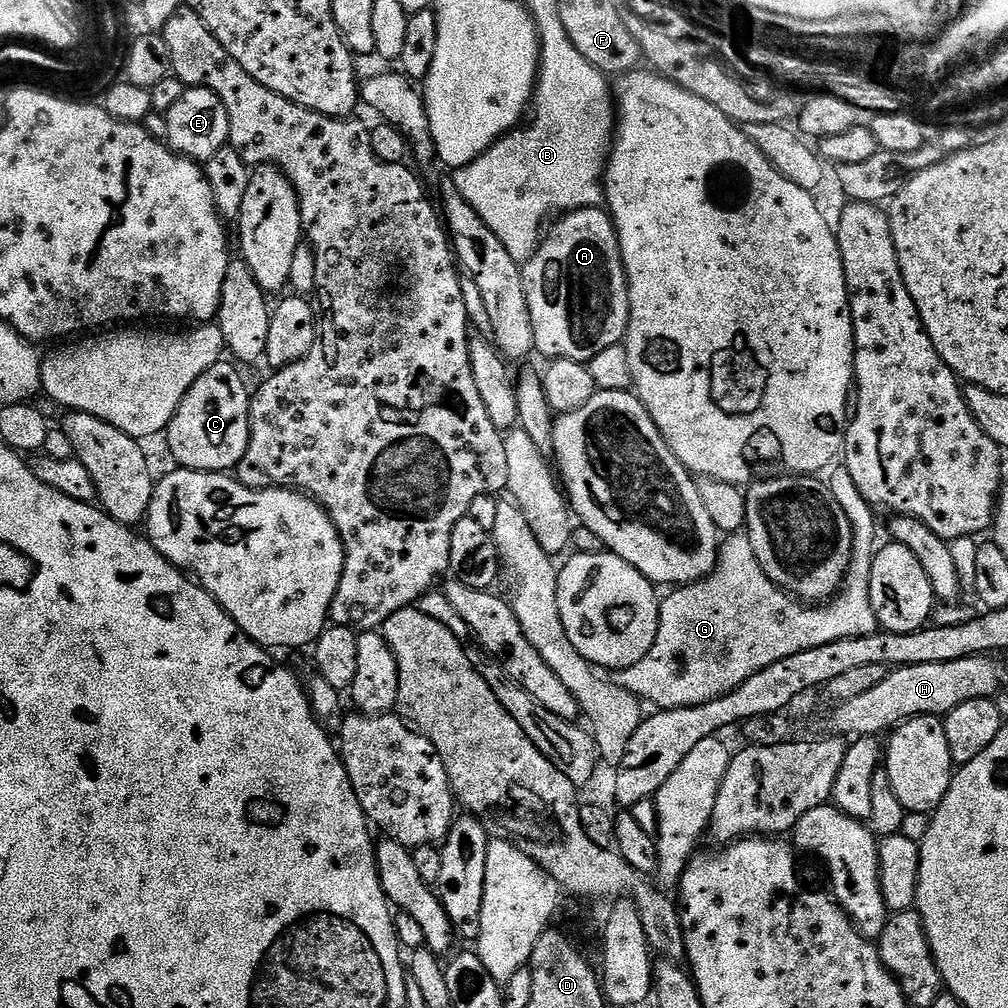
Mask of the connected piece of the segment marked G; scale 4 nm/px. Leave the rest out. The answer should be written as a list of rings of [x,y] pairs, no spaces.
[[[836,467],[831,469],[832,477],[827,477],[826,483],[834,498],[838,498],[838,506],[842,506],[850,522],[852,557],[844,582],[831,599],[809,606],[785,592],[762,570],[750,546],[747,531],[729,532],[721,539],[720,552],[716,555],[716,569],[709,576],[697,580],[695,584],[677,587],[669,591],[672,593],[668,597],[665,595],[661,599],[658,634],[654,638],[654,646],[650,646],[650,654],[646,654],[646,658],[642,658],[642,662],[638,662],[633,668],[615,671],[613,683],[632,692],[641,701],[649,700],[656,704],[652,706],[660,710],[698,706],[716,700],[727,692],[733,692],[738,686],[742,686],[742,682],[746,682],[746,678],[758,674],[758,670],[766,670],[766,666],[774,666],[774,662],[782,662],[782,658],[790,658],[790,654],[802,654],[802,650],[814,650],[818,646],[826,646],[826,642],[838,642],[842,638],[865,636],[877,631],[874,606],[870,602],[870,551],[868,552],[868,536],[876,532],[877,513],[873,505],[862,498],[858,486],[854,486],[854,478],[850,478],[848,469]]]

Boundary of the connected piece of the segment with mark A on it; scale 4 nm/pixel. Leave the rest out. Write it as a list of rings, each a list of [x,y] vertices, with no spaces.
[[[603,207],[565,212],[555,223],[543,233],[536,252],[523,261],[520,270],[535,351],[552,360],[590,362],[602,350],[620,344],[628,331],[628,279],[624,273],[616,224]]]

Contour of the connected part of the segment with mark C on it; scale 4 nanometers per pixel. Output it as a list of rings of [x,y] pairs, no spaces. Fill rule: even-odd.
[[[221,362],[206,370],[190,386],[188,393],[182,398],[178,410],[172,421],[168,423],[166,437],[168,436],[168,452],[177,461],[181,468],[189,468],[195,472],[223,472],[231,473],[236,463],[242,458],[246,446],[250,442],[250,388],[244,385],[240,377],[241,369],[235,363]]]

